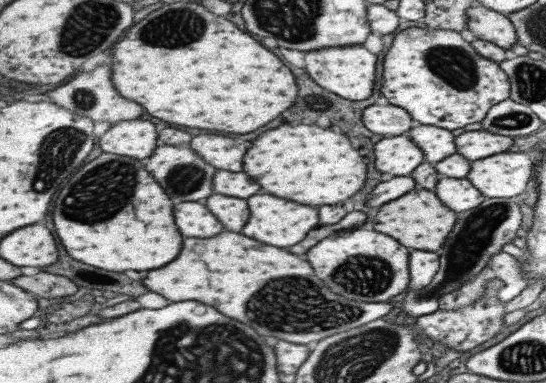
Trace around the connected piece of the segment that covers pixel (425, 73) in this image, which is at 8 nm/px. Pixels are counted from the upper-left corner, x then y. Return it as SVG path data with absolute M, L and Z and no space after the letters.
M408 27L394 36L391 48L382 58L384 78L382 95L389 104L400 106L422 125L441 126L458 130L474 122L482 122L492 106L511 98L512 83L507 71L499 62L484 58L471 42L466 42L460 32L453 30Z

